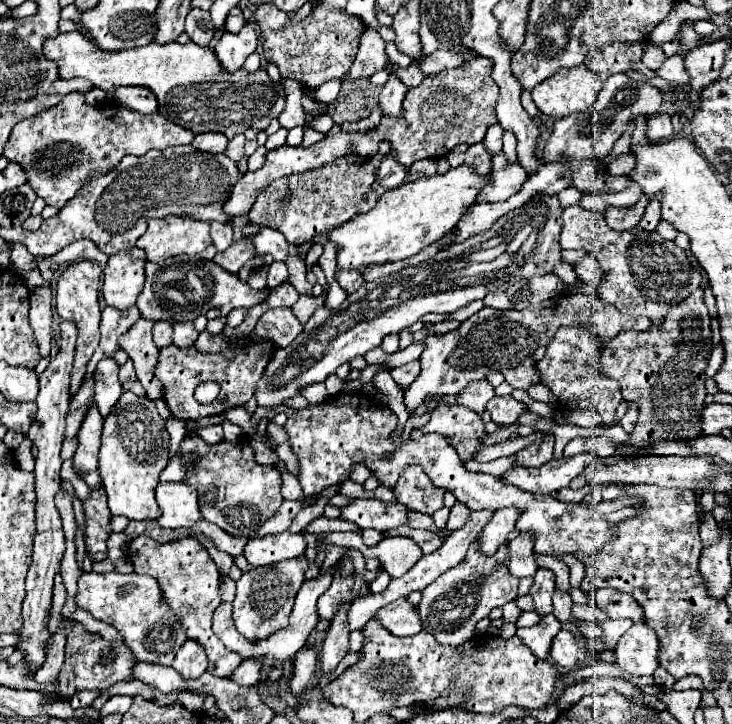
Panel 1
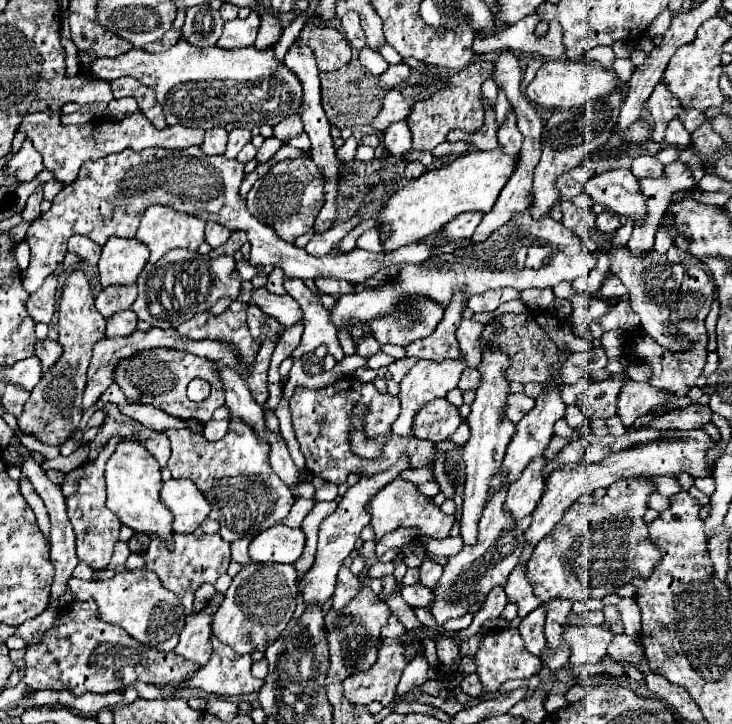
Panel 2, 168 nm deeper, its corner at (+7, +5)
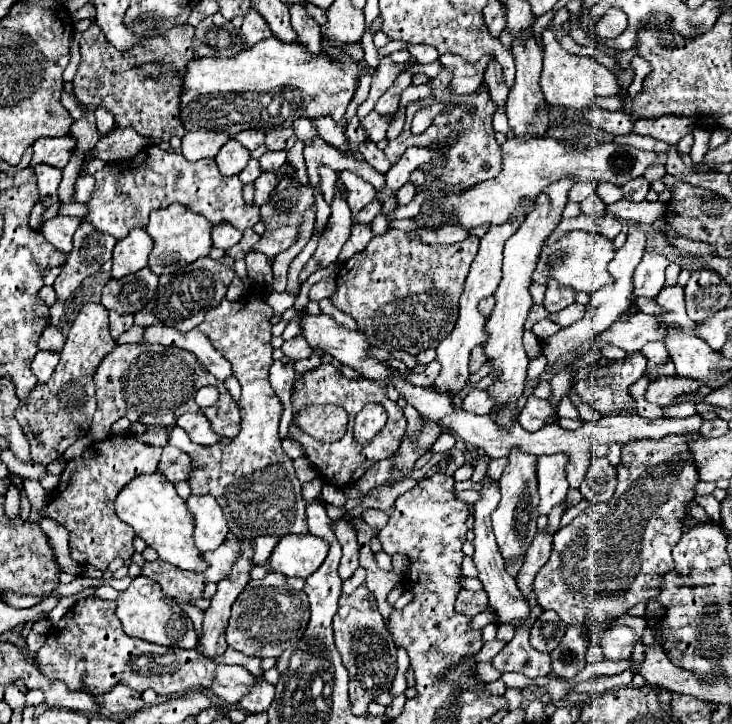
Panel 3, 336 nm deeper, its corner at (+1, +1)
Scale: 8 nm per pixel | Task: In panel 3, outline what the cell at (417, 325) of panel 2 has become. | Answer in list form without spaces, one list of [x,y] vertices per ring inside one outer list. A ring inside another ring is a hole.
[[[388,229],[384,235],[374,235],[364,251],[346,261],[346,277],[342,275],[342,283],[338,283],[330,301],[336,309],[350,313],[358,329],[366,333],[368,343],[378,349],[406,351],[410,355],[432,349],[454,329],[454,321],[458,319],[458,297],[464,289],[470,263],[478,253],[478,241],[480,239],[470,233],[464,241],[454,245],[424,245],[404,231]]]

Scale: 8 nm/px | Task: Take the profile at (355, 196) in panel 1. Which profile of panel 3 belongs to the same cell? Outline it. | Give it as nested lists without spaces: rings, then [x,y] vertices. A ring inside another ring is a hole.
[[[294,171],[284,173],[278,181],[278,185],[274,187],[274,191],[270,193],[270,203],[260,207],[260,221],[266,225],[266,233],[262,235],[262,239],[254,245],[252,251],[260,251],[268,257],[274,257],[282,251],[286,251],[288,247],[292,247],[298,237],[300,237],[300,221],[306,213],[306,209],[314,207],[314,187],[312,183],[300,183],[300,179],[294,175]]]

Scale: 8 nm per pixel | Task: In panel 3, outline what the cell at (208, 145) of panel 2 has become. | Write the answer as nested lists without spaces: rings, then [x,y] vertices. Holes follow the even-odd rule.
[[[234,137],[226,141],[226,145],[222,145],[218,155],[214,157],[222,175],[238,175],[246,167],[248,159],[250,159],[250,151],[246,151],[244,145],[240,145]]]

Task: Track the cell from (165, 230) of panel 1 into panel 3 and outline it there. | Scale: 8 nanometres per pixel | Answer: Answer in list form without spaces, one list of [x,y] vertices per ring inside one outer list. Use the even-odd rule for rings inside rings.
[[[172,203],[166,209],[158,209],[150,213],[150,223],[146,227],[148,235],[154,239],[154,249],[150,253],[150,261],[148,267],[156,273],[176,273],[182,267],[186,267],[188,263],[194,263],[196,259],[202,259],[210,253],[212,249],[212,239],[210,239],[210,231],[212,225],[200,217],[198,213],[192,213],[190,209]]]

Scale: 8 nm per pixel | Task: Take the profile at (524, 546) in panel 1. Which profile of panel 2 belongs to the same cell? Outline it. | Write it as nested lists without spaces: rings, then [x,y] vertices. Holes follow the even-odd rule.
[[[704,429],[664,431],[660,441],[652,441],[646,445],[638,445],[638,447],[630,447],[630,449],[624,449],[618,453],[610,453],[600,463],[580,463],[572,471],[552,471],[552,475],[546,479],[544,495],[532,513],[532,525],[526,531],[526,541],[536,545],[542,537],[546,537],[552,531],[552,527],[564,517],[564,513],[570,509],[570,505],[580,495],[592,493],[594,489],[600,489],[600,487],[610,487],[618,479],[636,477],[636,475],[678,477],[680,473],[688,473],[694,479],[710,477],[714,471],[714,465],[708,463],[706,453],[712,445],[716,445],[716,441],[708,433],[704,433]]]

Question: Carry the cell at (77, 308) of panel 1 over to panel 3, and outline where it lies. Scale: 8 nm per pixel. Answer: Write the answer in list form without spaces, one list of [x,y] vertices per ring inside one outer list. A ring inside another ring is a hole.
[[[86,303],[76,315],[66,345],[62,349],[62,361],[52,373],[50,381],[38,383],[30,393],[30,401],[16,409],[16,419],[30,441],[30,453],[34,463],[48,465],[64,455],[64,451],[84,437],[90,429],[90,421],[96,409],[94,401],[94,369],[116,347],[116,341],[108,331],[108,311],[100,303]]]

